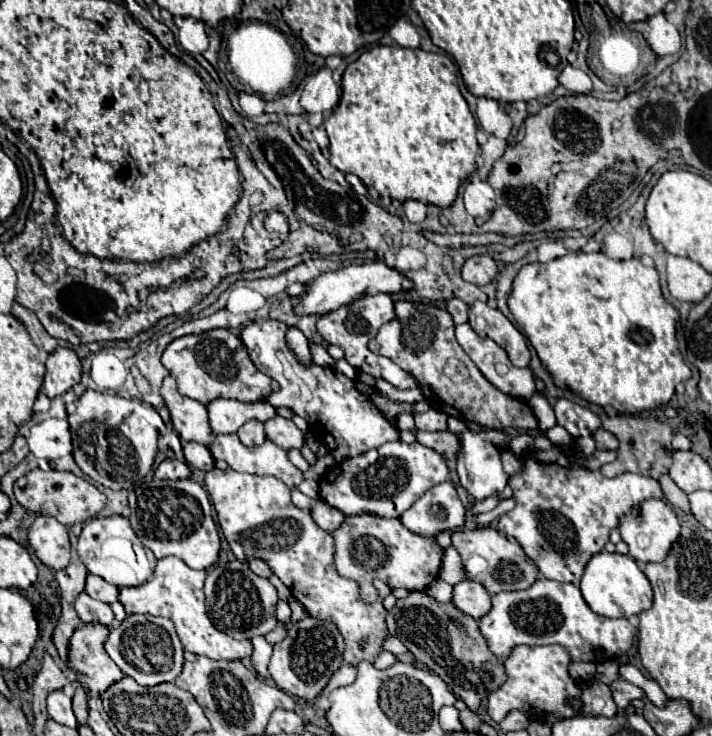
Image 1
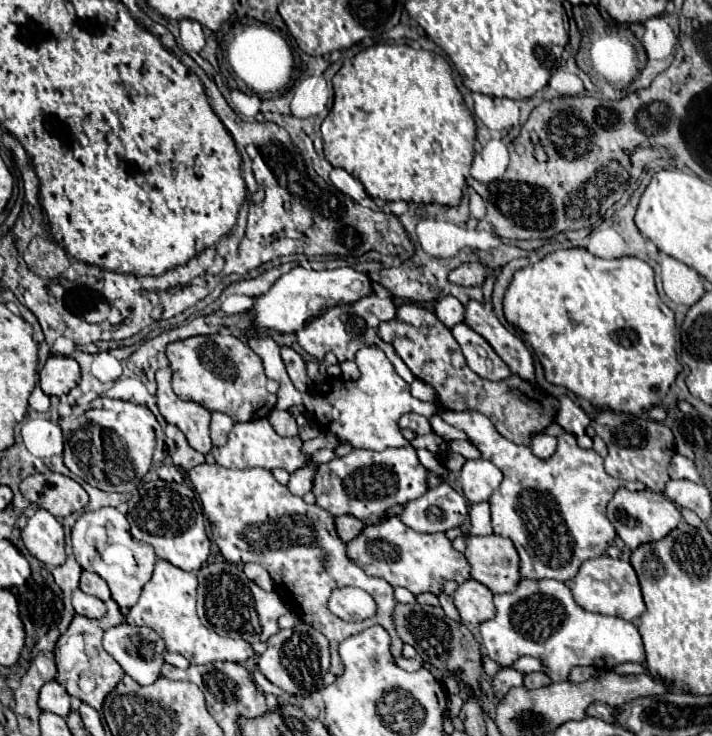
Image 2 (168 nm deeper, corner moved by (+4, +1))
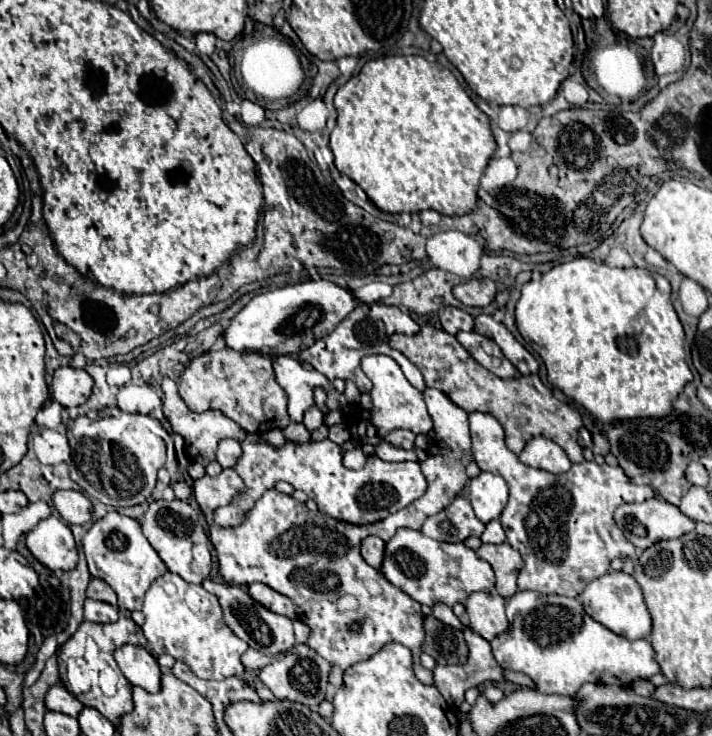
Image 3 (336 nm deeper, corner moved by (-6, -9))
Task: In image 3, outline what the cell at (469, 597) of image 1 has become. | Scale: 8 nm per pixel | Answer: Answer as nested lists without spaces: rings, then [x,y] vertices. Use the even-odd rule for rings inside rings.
[[[493,591],[493,593],[471,593],[465,609],[467,609],[467,625],[471,627],[471,631],[475,631],[477,635],[481,635],[483,639],[491,641],[495,639],[495,635],[507,631],[509,623],[505,617],[505,607],[503,607],[505,599]]]

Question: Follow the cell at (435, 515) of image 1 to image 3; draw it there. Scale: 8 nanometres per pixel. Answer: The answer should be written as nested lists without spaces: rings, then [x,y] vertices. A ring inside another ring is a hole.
[[[455,497],[455,501],[439,511],[437,515],[429,517],[421,529],[427,537],[447,543],[461,543],[467,537],[475,535],[481,537],[485,525],[475,517],[473,507],[467,497]]]

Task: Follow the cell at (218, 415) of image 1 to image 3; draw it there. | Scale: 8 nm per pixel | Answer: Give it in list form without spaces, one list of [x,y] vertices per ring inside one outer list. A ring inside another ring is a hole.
[[[223,439],[217,449],[217,463],[223,469],[235,467],[235,463],[239,461],[239,455],[241,455],[241,445],[235,439]]]

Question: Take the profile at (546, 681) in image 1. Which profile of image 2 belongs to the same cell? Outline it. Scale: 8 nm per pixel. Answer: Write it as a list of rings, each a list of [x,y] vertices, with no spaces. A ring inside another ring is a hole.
[[[501,667],[491,677],[491,685],[493,685],[493,691],[495,691],[497,699],[505,699],[505,693],[509,693],[509,689],[523,685],[523,673],[519,673],[513,667]]]

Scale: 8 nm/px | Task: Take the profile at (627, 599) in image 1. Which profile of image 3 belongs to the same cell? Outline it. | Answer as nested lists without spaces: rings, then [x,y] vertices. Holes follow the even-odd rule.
[[[609,571],[607,575],[591,581],[581,593],[581,605],[597,623],[625,639],[645,639],[651,633],[651,615],[643,601],[641,587],[623,571]]]

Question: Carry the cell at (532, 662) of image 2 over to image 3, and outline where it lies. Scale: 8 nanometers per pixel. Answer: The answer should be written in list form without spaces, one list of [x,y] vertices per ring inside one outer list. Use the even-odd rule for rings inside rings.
[[[469,627],[463,631],[469,647],[469,657],[465,665],[437,665],[435,687],[441,695],[451,703],[451,707],[459,707],[463,703],[463,695],[467,689],[477,687],[485,681],[503,681],[503,671],[497,665],[489,641],[481,635],[473,633]]]

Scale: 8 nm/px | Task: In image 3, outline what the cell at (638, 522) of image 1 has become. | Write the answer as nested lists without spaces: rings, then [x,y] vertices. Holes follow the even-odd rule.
[[[653,497],[653,499],[647,499],[643,503],[623,503],[623,505],[619,505],[617,511],[615,511],[615,523],[623,531],[623,535],[639,549],[647,549],[661,539],[681,537],[681,535],[695,529],[695,523],[689,517],[685,517],[679,511],[679,507],[667,503],[661,497]]]

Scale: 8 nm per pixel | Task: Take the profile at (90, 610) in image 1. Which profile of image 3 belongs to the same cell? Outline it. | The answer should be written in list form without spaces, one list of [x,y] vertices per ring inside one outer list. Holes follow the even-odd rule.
[[[87,599],[85,601],[85,619],[93,621],[93,623],[113,623],[119,617],[119,609],[103,603],[103,601],[95,601],[95,599]]]

